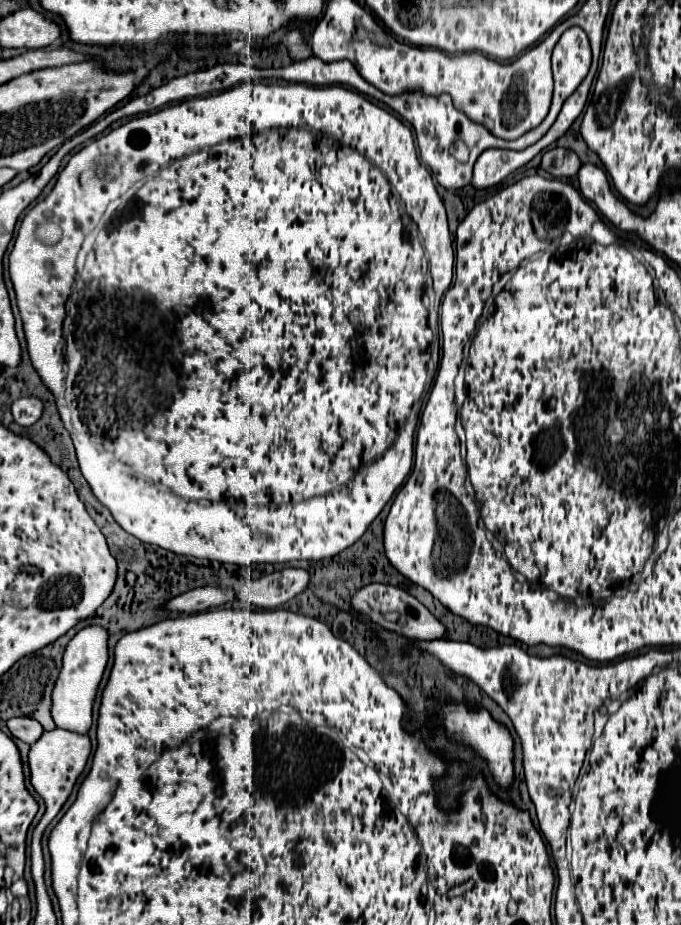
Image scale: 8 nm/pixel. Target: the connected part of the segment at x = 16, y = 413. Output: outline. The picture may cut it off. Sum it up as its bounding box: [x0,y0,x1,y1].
[11,398,43,426]

